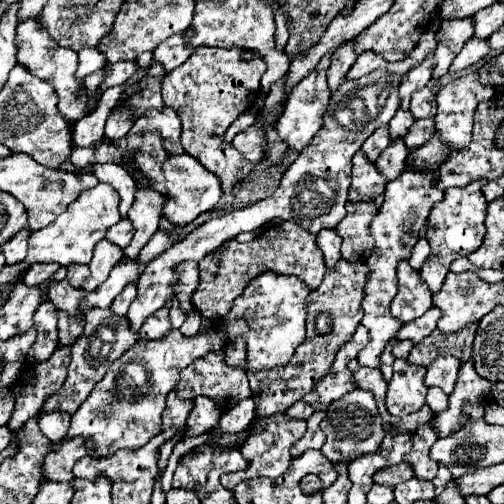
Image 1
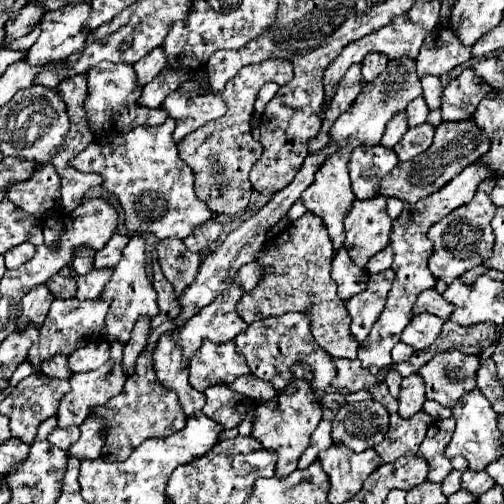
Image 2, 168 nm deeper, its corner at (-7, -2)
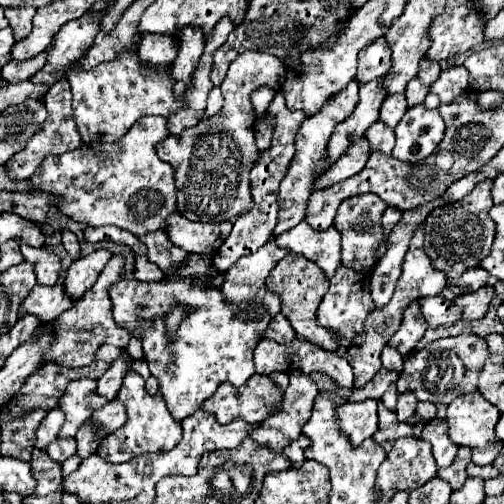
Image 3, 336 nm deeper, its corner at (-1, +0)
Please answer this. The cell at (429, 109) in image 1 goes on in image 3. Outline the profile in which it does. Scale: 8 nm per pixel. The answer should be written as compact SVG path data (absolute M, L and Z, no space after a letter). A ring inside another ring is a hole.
M427 57L419 63L419 79L425 83L425 85L431 85L441 73L441 65L437 61L429 61Z

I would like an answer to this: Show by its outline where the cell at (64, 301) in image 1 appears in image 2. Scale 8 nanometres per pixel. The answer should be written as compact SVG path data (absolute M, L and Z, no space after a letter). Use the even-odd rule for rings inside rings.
M53 275L47 281L47 285L55 297L75 297L75 279L73 277Z

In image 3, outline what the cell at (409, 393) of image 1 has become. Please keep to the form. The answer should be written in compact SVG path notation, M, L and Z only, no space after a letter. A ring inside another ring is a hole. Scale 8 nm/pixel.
M403 393L399 395L399 401L397 401L397 421L407 421L411 415L415 415L415 409L417 409L417 397L413 397L413 393Z

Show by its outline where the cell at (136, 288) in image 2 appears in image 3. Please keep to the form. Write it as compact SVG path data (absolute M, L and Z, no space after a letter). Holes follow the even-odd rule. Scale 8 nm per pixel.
M111 257L109 263L105 265L105 269L101 271L97 283L83 295L81 301L77 301L69 311L61 313L61 317L57 317L53 321L53 327L57 329L57 337L53 337L53 349L49 349L45 361L41 361L41 365L45 363L59 363L59 365L67 365L67 367L83 367L93 363L97 349L103 343L111 343L115 347L125 349L125 345L129 343L129 333L119 327L113 321L111 315L111 305L109 305L109 287L113 283L117 283L119 279L123 279L121 275L123 269L123 257Z

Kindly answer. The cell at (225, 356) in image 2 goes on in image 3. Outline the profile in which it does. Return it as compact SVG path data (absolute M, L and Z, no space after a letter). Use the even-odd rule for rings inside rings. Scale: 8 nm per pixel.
M121 279L109 289L109 297L115 321L141 339L151 375L159 381L161 395L177 421L193 415L221 383L239 387L255 373L253 349L271 321L265 305L233 305L225 301L221 289L205 289L191 285L191 281L173 279L151 283ZM179 305L187 309L187 317L173 333L169 333L165 317Z

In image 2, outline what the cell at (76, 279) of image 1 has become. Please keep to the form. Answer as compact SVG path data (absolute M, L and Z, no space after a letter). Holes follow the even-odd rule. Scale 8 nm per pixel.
M89 247L75 251L75 261L71 263L73 271L77 275L87 275L87 271L93 271L93 255L95 251L91 251Z

